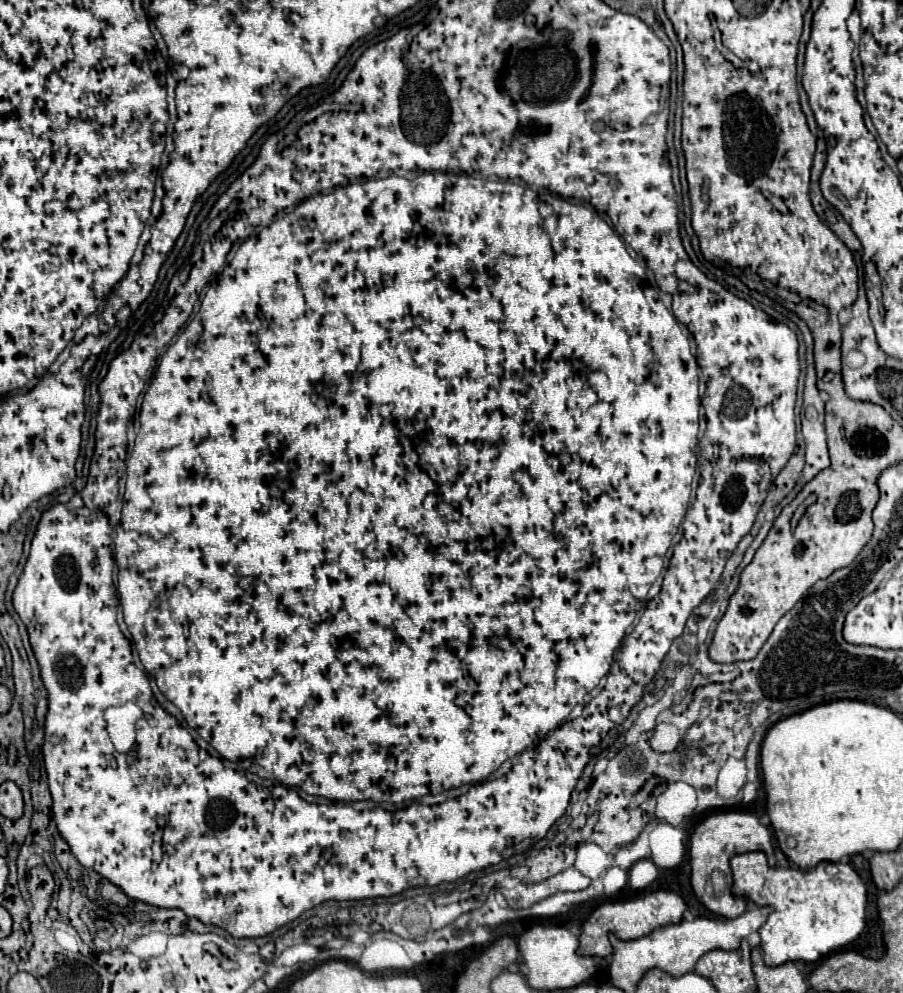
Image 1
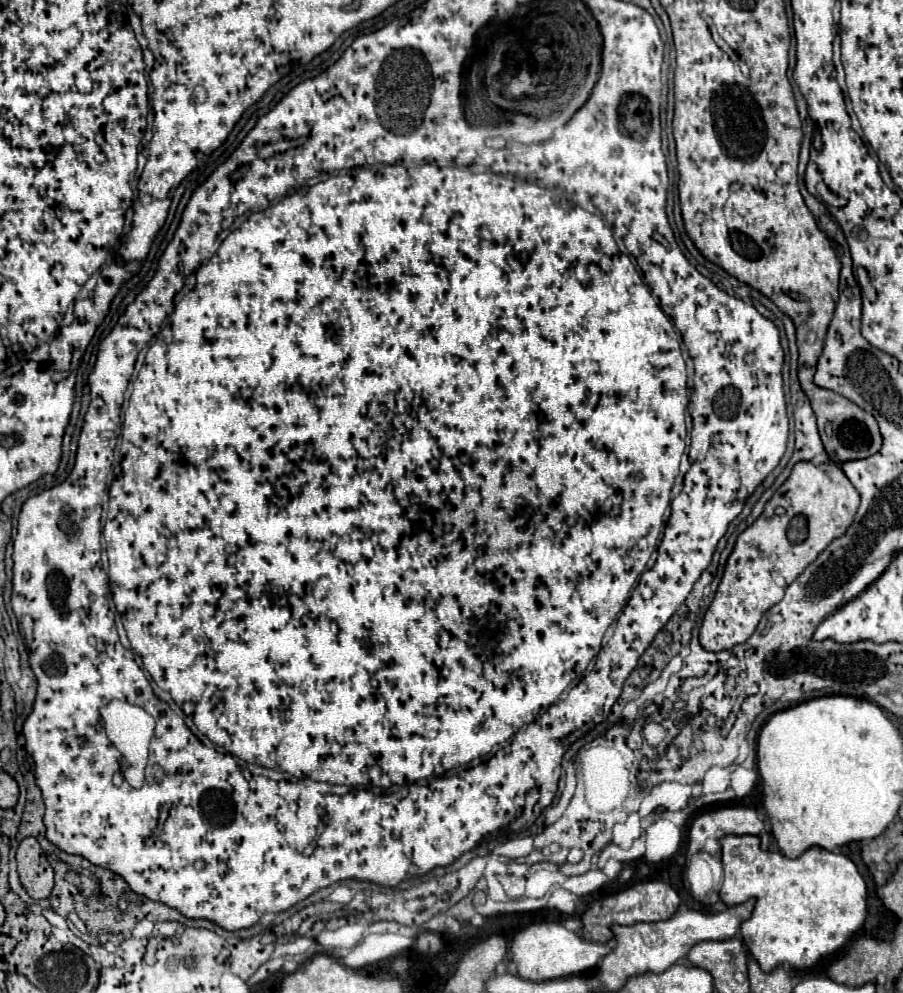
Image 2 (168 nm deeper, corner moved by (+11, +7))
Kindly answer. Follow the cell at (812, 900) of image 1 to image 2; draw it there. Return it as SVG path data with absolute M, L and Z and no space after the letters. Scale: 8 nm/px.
M724 836L720 840L722 846L722 862L724 864L752 864L756 868L756 876L760 876L760 896L756 898L754 912L740 926L742 940L748 946L752 958L760 964L764 972L780 964L790 964L794 968L812 968L820 960L836 954L848 938L864 924L866 920L866 884L860 876L858 868L844 854L834 854L824 848L812 846L800 858L790 860L780 852L764 852L760 850L758 836Z

